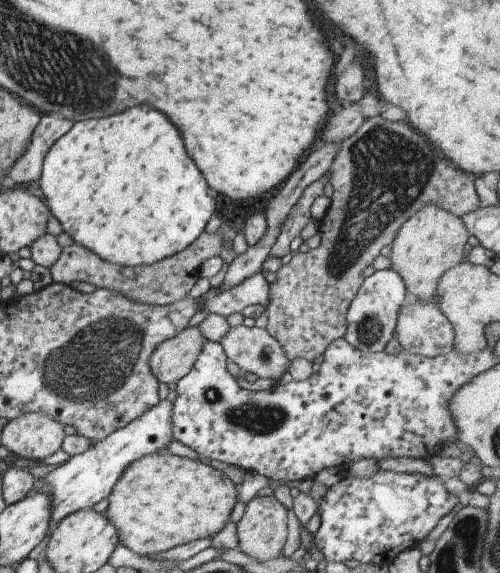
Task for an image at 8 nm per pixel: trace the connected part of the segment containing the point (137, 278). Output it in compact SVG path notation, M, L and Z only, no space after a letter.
M204 231L186 250L166 257L151 265L126 267L101 259L95 252L83 245L74 243L62 248L61 257L52 267L54 283L70 285L71 282L83 282L86 286L93 284L96 289L105 288L120 293L126 300L145 305L168 306L188 298L194 283L200 278L200 267L212 257L217 257L224 249L223 236Z

